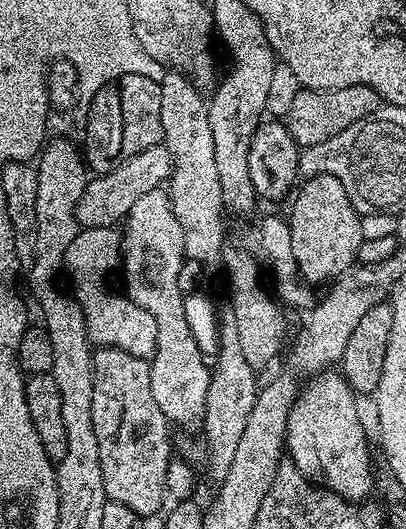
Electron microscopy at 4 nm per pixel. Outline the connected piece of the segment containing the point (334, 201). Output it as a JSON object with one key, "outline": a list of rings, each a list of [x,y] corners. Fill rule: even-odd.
{"outline":[[[328,172],[306,177],[298,185],[294,196],[289,223],[291,250],[299,264],[299,275],[311,284],[326,285],[344,272],[350,272],[357,261],[358,247],[364,239],[361,234],[361,212],[355,209],[358,207],[353,203],[345,186],[341,186],[339,179]]]}

